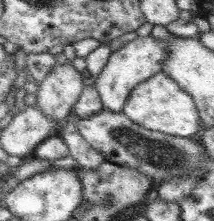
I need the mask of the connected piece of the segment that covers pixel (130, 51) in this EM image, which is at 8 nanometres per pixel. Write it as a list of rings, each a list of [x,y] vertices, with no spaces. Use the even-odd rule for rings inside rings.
[[[152,35],[138,36],[133,41],[126,43],[120,49],[112,52],[108,58],[108,63],[97,76],[93,87],[98,92],[98,97],[104,105],[103,109],[108,109],[112,113],[120,113],[124,103],[140,83],[147,81],[152,75],[159,73],[166,60],[166,43],[162,39],[154,39]]]

